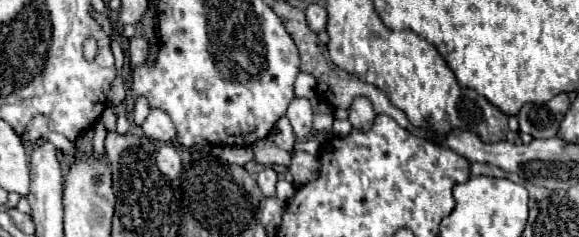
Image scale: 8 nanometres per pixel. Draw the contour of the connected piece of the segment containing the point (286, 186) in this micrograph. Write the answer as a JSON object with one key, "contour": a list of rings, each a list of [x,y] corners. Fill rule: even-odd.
{"contour":[[[281,180],[281,182],[277,184],[277,198],[279,198],[279,200],[289,202],[289,200],[293,198],[293,194],[295,194],[293,184],[289,184],[289,182],[285,182],[285,180]]]}

